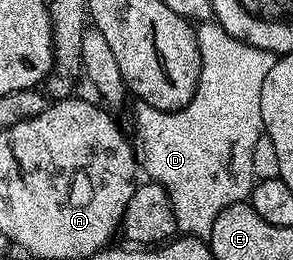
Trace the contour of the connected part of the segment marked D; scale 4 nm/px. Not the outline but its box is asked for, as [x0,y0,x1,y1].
[134,20,277,240]

